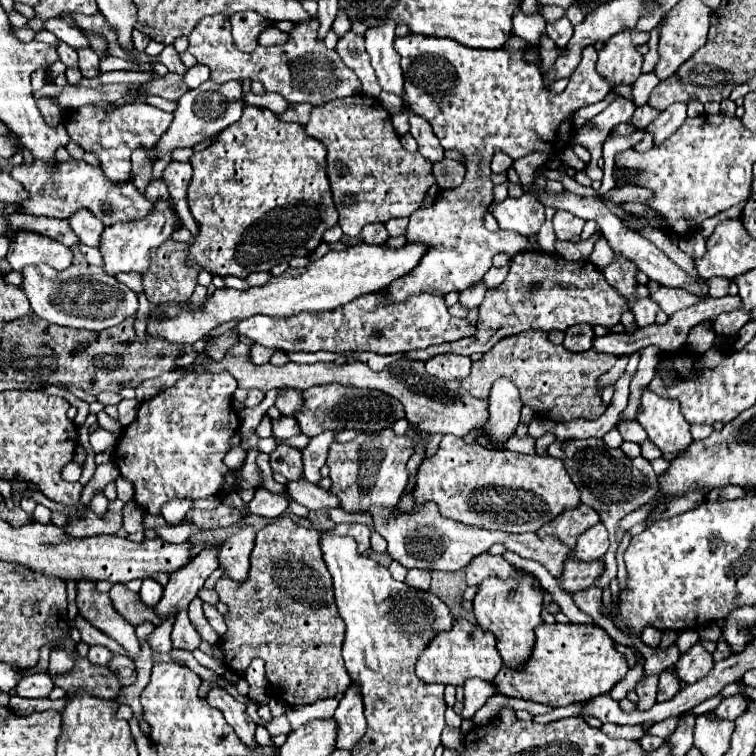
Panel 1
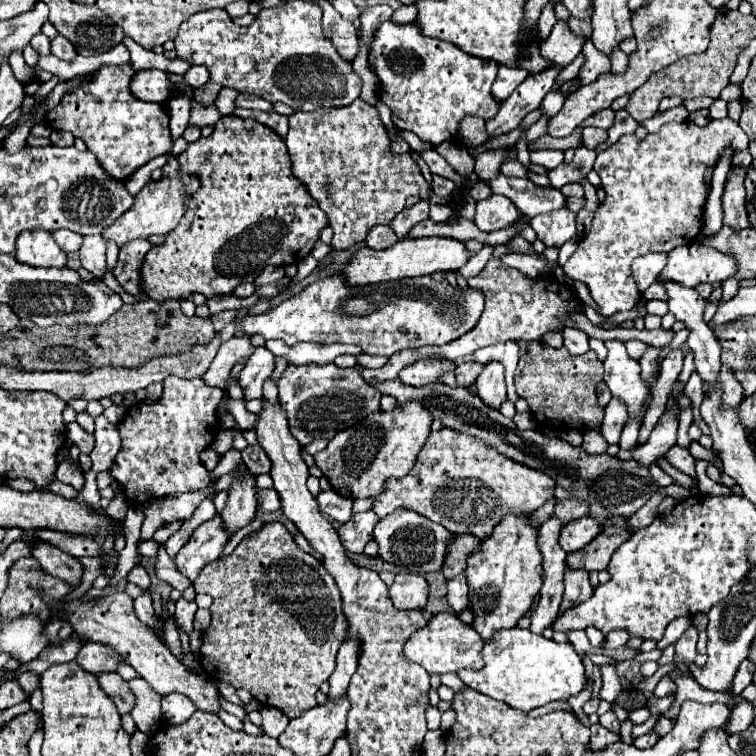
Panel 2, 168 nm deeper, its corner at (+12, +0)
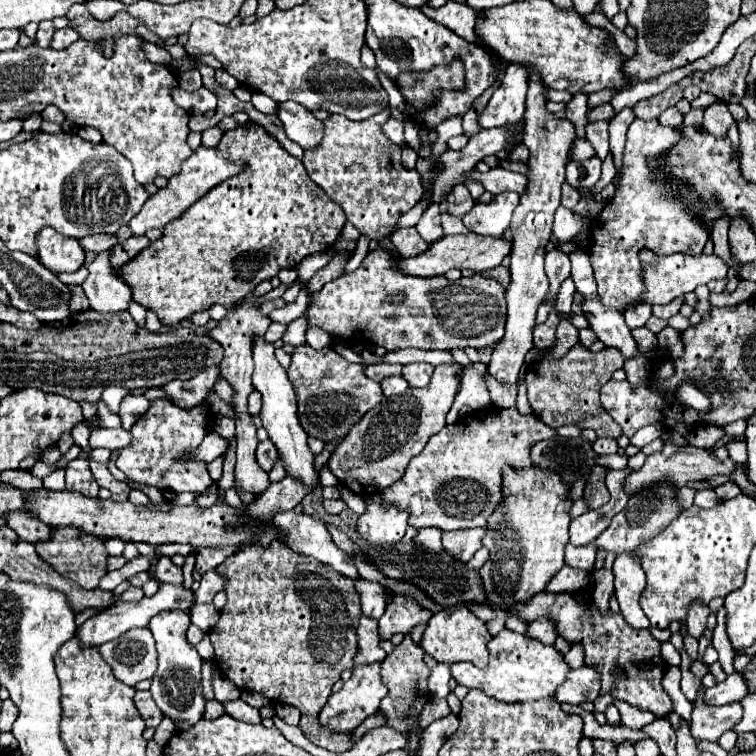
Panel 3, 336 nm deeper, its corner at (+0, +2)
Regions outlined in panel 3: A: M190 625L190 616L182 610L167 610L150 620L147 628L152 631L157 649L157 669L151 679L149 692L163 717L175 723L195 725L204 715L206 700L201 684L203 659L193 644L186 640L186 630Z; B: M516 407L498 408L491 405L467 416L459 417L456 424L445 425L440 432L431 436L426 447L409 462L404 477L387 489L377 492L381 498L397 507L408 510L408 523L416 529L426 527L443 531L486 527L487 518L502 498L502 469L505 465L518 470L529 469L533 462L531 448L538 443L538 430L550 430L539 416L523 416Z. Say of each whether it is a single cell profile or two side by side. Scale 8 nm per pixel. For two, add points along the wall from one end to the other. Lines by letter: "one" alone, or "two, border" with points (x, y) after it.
A: one
B: one

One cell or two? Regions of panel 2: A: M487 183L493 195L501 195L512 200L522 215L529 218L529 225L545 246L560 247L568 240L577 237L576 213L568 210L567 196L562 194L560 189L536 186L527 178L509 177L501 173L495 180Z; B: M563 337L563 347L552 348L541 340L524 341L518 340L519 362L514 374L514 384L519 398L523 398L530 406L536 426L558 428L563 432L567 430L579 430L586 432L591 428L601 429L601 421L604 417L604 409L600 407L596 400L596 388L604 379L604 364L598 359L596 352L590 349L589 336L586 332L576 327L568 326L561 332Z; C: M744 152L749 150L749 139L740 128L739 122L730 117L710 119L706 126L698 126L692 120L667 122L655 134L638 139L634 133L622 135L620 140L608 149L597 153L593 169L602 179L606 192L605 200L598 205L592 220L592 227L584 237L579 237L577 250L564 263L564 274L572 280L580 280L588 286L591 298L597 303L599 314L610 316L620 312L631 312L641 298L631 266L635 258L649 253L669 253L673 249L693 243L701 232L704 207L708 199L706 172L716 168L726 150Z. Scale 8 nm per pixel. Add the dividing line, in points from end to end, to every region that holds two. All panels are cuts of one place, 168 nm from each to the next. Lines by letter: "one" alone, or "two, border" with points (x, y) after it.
A: two, border (567, 207), (533, 215), (529, 219)
B: two, border (563, 346), (573, 355), (590, 350)
C: one

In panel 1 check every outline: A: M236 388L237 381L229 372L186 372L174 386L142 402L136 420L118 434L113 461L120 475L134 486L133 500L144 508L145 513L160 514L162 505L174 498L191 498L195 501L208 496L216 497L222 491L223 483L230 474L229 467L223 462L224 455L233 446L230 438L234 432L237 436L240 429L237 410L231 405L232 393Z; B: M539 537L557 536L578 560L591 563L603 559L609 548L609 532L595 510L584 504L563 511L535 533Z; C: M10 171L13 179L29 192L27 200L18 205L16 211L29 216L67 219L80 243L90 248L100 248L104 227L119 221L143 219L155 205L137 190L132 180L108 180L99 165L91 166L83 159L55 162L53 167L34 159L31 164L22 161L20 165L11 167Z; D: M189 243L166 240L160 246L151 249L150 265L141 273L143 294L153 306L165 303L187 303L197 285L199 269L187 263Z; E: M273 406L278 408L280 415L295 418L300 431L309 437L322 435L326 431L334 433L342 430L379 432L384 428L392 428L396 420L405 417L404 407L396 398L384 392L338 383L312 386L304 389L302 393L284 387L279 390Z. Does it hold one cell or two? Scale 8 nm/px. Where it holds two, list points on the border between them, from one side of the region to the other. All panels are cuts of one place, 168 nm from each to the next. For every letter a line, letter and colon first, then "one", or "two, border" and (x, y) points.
A: one
B: two, border (600, 522), (588, 527), (577, 538), (572, 550)
C: two, border (66, 218), (77, 209), (86, 207), (104, 226)
D: one
E: two, border (301, 393), (302, 405), (293, 414), (293, 417)

